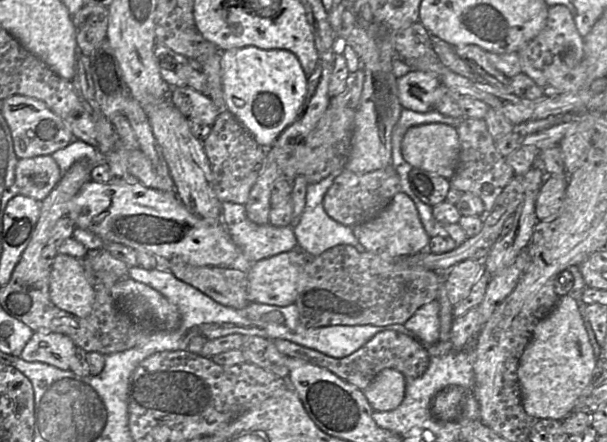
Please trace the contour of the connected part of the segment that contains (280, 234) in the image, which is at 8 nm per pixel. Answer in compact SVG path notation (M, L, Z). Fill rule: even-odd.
M233 202L221 203L221 222L250 264L297 248L293 227L258 225L246 215L245 205Z

